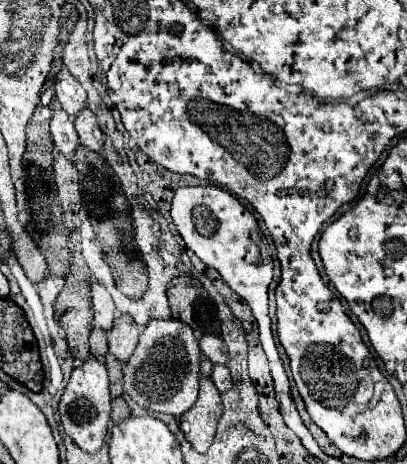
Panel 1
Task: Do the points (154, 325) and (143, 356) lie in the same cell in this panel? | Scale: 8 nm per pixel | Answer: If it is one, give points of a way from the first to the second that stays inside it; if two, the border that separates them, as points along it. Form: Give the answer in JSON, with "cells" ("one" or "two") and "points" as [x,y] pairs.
{"cells":"one","points":[[145,341]]}

